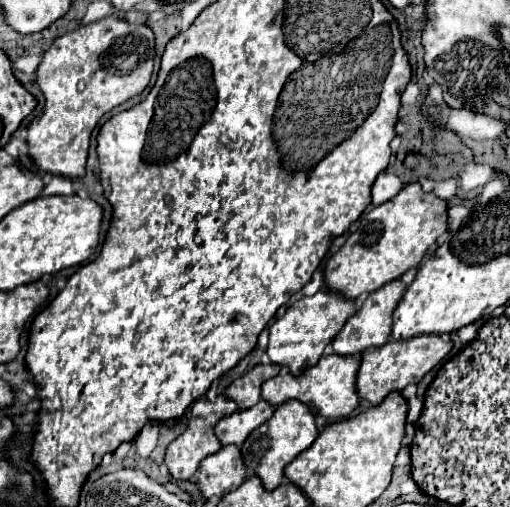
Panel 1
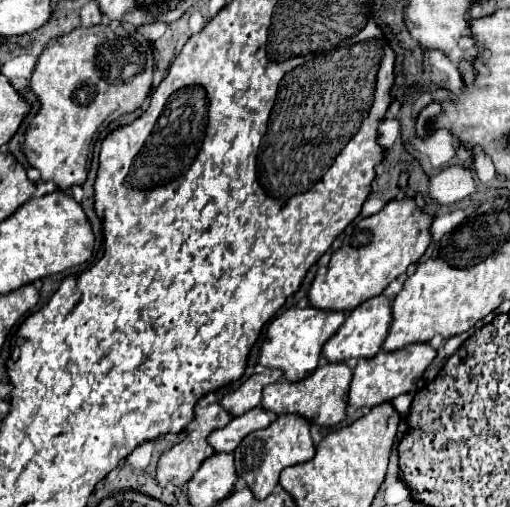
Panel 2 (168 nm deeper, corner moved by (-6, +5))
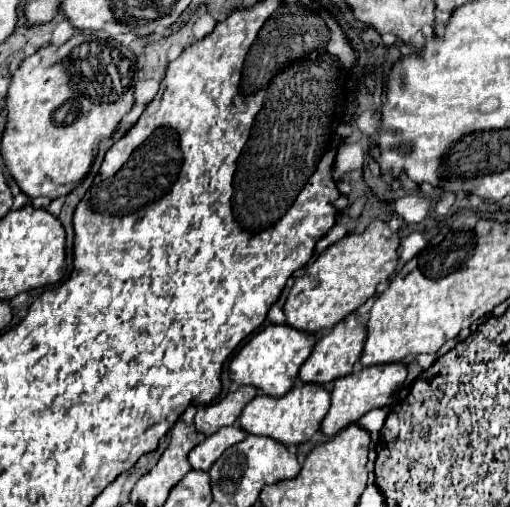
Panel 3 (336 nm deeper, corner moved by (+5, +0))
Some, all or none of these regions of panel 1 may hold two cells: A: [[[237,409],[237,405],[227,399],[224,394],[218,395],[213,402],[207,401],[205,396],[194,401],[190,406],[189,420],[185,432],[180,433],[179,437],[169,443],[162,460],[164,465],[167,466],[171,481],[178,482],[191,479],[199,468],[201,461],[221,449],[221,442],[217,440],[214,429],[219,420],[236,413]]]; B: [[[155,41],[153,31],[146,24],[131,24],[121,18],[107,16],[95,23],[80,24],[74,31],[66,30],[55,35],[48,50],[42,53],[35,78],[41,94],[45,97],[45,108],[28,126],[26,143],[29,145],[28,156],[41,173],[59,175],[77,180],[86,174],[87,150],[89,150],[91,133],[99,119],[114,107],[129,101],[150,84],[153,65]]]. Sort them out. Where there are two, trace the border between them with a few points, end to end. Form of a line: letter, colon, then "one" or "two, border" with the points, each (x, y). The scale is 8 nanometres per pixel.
A: one
B: one

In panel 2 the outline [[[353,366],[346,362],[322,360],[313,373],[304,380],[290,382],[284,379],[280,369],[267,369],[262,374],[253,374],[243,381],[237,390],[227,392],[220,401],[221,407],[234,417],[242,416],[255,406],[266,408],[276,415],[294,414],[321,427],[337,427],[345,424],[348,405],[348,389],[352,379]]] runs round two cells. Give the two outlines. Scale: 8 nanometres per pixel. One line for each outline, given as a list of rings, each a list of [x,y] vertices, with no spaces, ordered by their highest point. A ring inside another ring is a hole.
[[[322,360],[313,373],[304,380],[290,382],[282,379],[267,385],[262,392],[261,407],[276,415],[294,414],[321,427],[337,427],[345,424],[348,405],[348,389],[352,379],[353,366],[346,362]]]
[[[267,369],[262,374],[253,374],[243,381],[237,390],[227,392],[220,401],[221,407],[234,417],[261,405],[263,389],[270,384],[284,379],[280,369]]]

